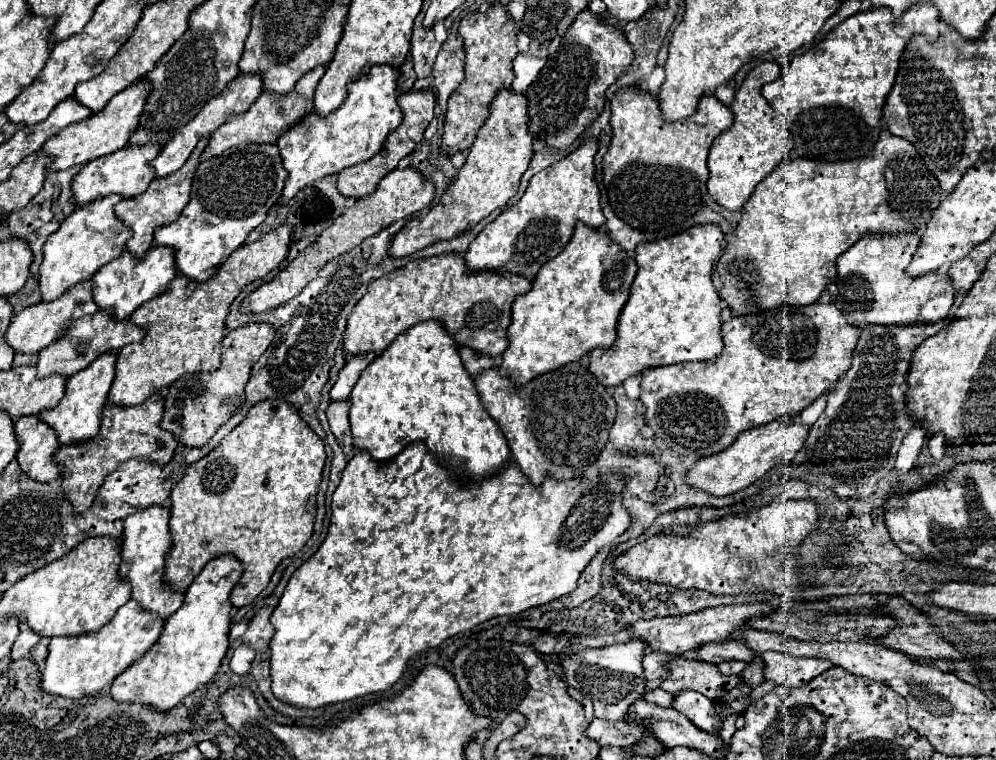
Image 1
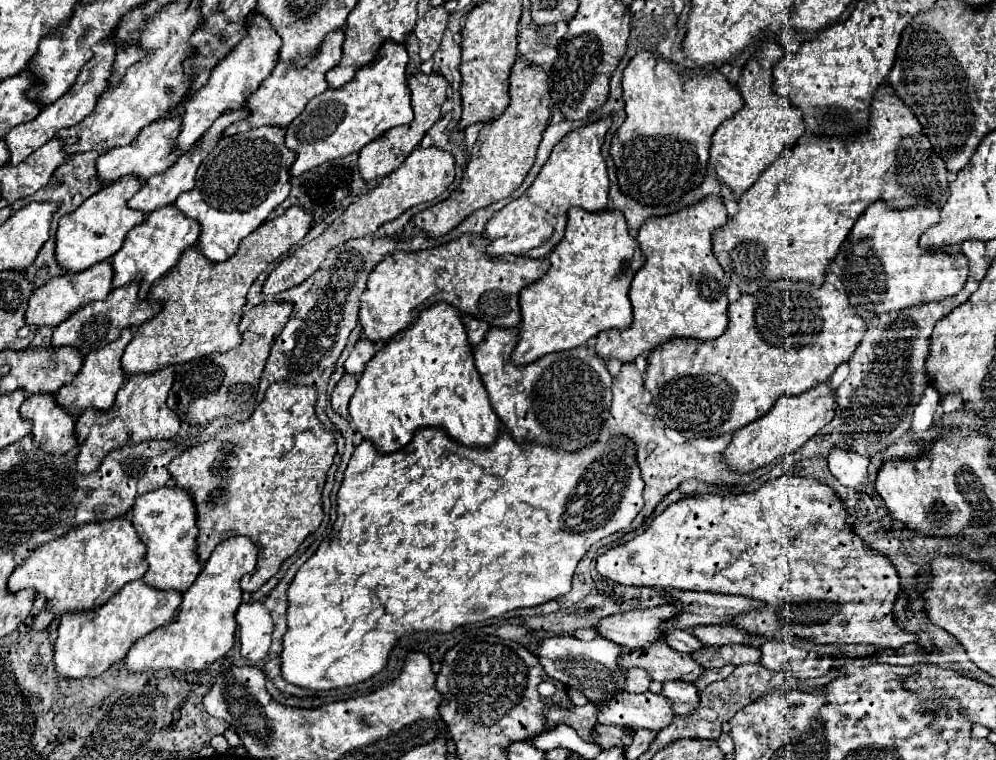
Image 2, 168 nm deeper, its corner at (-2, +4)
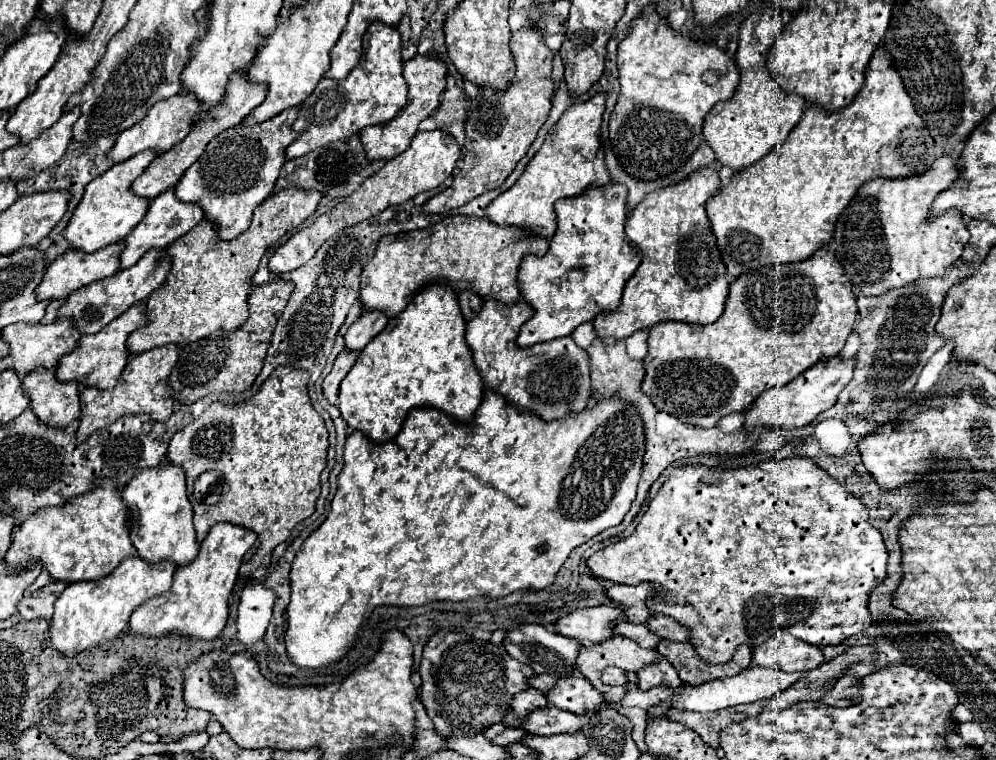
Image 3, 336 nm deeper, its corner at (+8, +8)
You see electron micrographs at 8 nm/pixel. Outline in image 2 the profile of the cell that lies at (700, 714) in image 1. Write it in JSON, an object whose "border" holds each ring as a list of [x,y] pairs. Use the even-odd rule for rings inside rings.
{"border":[[[670,680],[662,684],[662,694],[672,700],[672,710],[676,714],[690,714],[698,708],[698,694],[694,684]]]}

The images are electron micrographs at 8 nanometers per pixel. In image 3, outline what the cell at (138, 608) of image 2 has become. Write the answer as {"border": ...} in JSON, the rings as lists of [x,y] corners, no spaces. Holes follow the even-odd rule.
{"border":[[[134,556],[124,560],[110,576],[94,584],[86,582],[70,584],[54,604],[56,610],[50,620],[50,636],[54,648],[62,656],[72,658],[80,652],[96,648],[104,640],[118,638],[120,632],[126,628],[130,614],[138,606],[172,588],[174,570],[176,570],[174,564],[162,564],[162,568],[150,568],[144,560],[140,560],[140,556]]]}

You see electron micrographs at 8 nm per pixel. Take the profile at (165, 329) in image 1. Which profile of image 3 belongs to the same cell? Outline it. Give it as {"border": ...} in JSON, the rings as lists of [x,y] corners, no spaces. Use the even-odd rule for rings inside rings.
{"border":[[[288,188],[278,194],[272,194],[270,198],[264,200],[264,204],[258,206],[258,212],[254,212],[254,224],[246,232],[242,232],[238,240],[228,240],[226,244],[222,244],[222,240],[214,240],[214,224],[202,220],[190,232],[186,232],[184,236],[174,240],[170,246],[166,246],[164,252],[170,258],[170,274],[166,282],[162,284],[162,288],[158,288],[158,292],[152,292],[150,298],[146,300],[148,324],[134,330],[128,336],[128,346],[126,346],[128,352],[140,354],[140,352],[160,348],[166,344],[182,346],[182,344],[192,344],[196,340],[202,340],[210,336],[212,332],[230,334],[238,330],[248,316],[246,300],[248,300],[248,292],[252,286],[252,274],[256,272],[264,252],[274,242],[278,242],[284,234],[292,232],[298,224],[302,224],[316,210],[320,198],[322,198],[320,192],[302,192],[300,188]]]}

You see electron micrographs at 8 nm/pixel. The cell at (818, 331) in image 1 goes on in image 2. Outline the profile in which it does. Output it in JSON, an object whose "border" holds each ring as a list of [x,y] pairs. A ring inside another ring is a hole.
{"border":[[[832,270],[826,272],[822,286],[778,280],[760,292],[742,294],[730,304],[728,320],[726,332],[710,340],[710,344],[700,344],[700,340],[672,340],[672,344],[662,344],[648,354],[644,388],[652,394],[652,404],[658,406],[664,424],[680,430],[688,440],[732,434],[764,416],[780,396],[802,394],[828,380],[854,354],[866,332],[866,322],[850,306],[846,288]]]}

